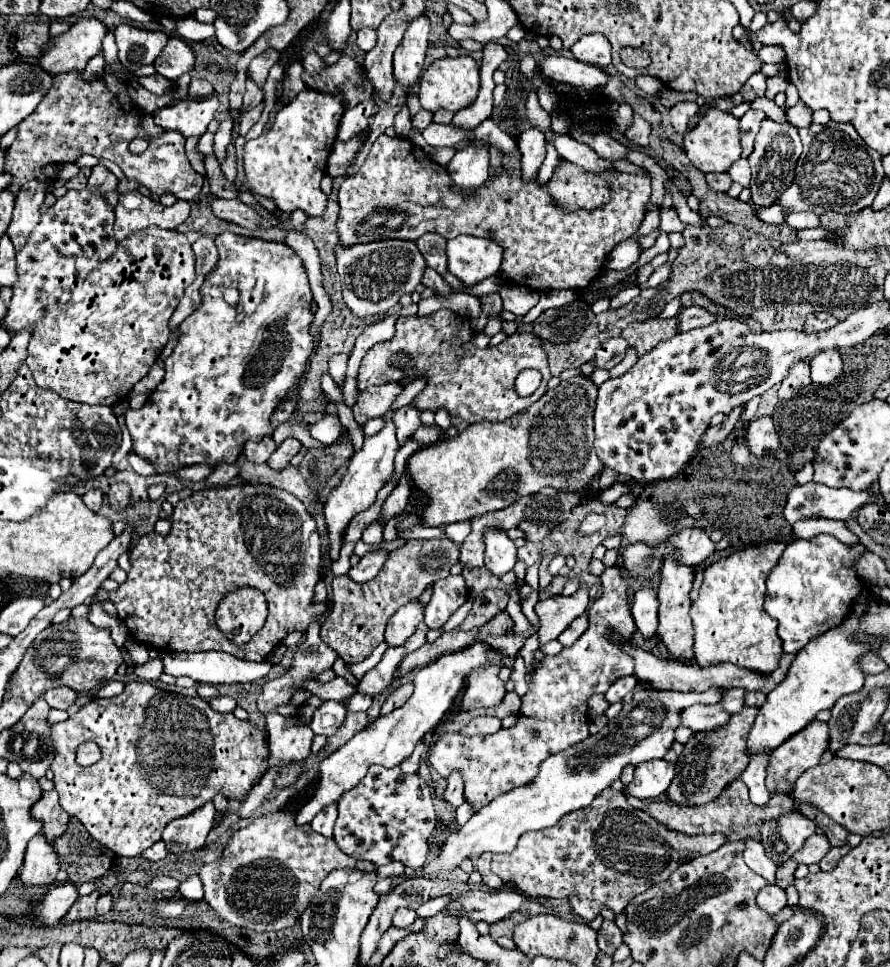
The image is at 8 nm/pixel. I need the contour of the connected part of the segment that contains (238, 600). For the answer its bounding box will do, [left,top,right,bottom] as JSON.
[218,587,268,643]

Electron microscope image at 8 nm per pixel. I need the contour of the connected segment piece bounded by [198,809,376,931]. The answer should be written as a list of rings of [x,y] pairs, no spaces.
[[[278,809],[234,831],[222,851],[222,861],[202,865],[198,877],[204,883],[204,901],[224,921],[252,931],[280,931],[298,921],[324,877],[336,869],[372,873],[376,865],[362,861],[360,867],[360,861],[342,853],[332,837],[314,833],[310,825],[298,825],[292,811]]]

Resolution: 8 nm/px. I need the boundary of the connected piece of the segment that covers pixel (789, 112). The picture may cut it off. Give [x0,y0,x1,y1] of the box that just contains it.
[786,101,812,127]

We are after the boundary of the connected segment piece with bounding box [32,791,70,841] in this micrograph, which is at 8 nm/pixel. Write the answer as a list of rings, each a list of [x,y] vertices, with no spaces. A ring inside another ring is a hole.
[[[46,791],[44,797],[32,807],[32,815],[44,821],[42,833],[48,837],[48,841],[54,841],[54,837],[64,833],[70,819],[70,815],[60,807],[60,797],[56,791]]]

